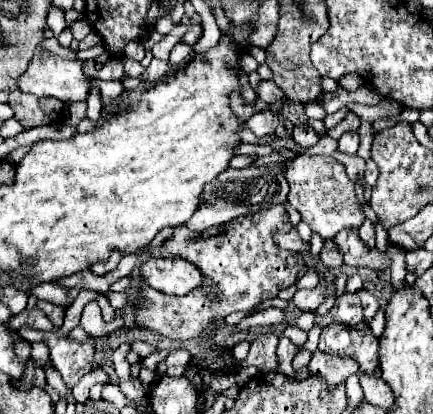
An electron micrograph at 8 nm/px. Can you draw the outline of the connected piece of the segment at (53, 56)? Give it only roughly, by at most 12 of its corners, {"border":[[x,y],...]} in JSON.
{"border":[[45,38],[19,90],[85,102],[91,80],[77,50]]}

